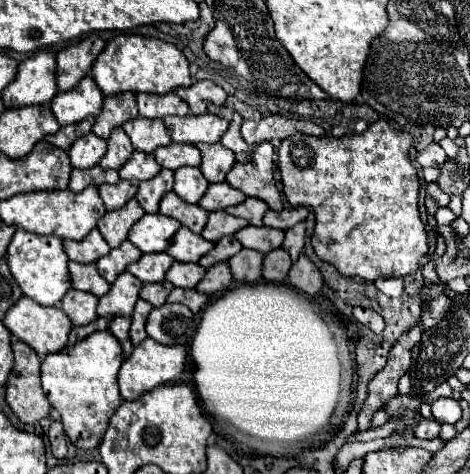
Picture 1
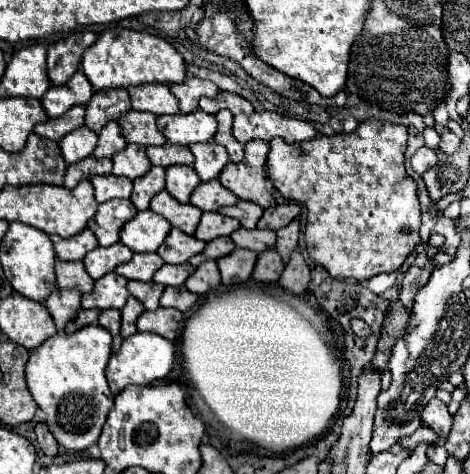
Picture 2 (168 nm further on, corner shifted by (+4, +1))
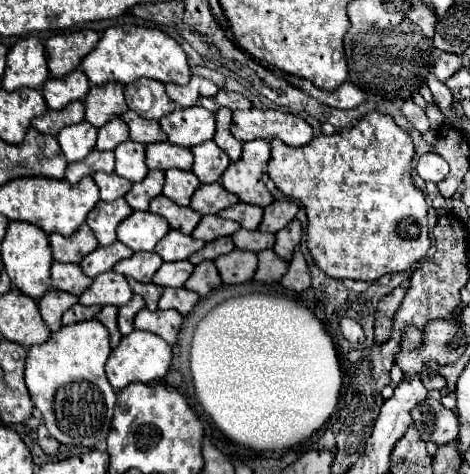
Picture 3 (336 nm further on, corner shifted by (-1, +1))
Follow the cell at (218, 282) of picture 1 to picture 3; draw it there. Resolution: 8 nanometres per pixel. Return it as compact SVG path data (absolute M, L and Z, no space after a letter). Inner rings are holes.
M211 260L197 264L195 272L185 282L185 288L197 292L199 296L207 296L209 292L213 292L219 286L221 286L221 276L217 272L215 262L211 262Z

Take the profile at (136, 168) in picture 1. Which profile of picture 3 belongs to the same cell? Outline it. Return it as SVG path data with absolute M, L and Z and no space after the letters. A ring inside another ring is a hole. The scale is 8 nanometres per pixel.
M123 142L115 148L115 158L117 158L117 164L115 164L115 174L131 180L131 182L141 182L149 168L145 164L145 146L139 144L139 142Z

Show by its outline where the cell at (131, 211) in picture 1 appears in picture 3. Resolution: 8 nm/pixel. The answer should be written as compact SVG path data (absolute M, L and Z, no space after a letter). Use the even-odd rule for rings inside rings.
M119 198L115 202L99 202L87 218L87 224L95 232L101 246L111 246L111 242L117 240L117 226L127 216L131 216L131 212L133 208L125 202L125 198Z

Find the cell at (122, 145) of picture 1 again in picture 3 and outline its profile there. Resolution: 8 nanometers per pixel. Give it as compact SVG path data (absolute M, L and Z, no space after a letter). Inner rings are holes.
M113 118L111 122L107 122L107 126L99 128L99 136L97 136L97 150L105 152L105 150L115 150L115 146L119 146L121 142L129 140L129 128L121 118Z

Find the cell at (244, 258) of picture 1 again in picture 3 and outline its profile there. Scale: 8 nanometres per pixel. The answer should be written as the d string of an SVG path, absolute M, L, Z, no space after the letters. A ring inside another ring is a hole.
M235 248L231 254L217 258L215 264L225 284L243 284L251 280L257 270L257 254Z

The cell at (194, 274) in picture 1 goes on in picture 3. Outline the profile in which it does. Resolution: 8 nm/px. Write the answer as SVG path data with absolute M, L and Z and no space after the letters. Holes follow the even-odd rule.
M183 260L183 262L165 262L153 276L153 284L159 284L159 286L171 286L171 288L181 288L187 278L191 276L193 272L193 264L189 260Z

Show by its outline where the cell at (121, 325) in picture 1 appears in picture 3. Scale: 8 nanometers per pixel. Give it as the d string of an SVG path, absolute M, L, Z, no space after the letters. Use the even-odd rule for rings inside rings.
M103 306L103 310L97 314L97 320L109 330L111 334L111 346L119 346L121 342L121 332L117 328L117 308L115 306Z

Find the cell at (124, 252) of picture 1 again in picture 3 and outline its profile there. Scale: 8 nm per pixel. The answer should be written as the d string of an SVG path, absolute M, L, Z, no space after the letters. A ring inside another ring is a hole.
M113 242L111 246L99 246L91 254L87 254L87 258L83 258L83 262L79 266L83 268L83 272L89 278L95 278L101 272L113 270L113 266L119 260L125 260L125 258L131 258L131 256L133 256L133 250L131 248L127 248L121 242Z

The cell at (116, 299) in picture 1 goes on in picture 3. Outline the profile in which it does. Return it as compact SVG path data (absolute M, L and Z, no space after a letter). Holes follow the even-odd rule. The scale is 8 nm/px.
M103 272L99 274L93 284L79 296L79 304L83 306L93 306L93 304L113 304L113 306L123 306L131 300L133 292L127 284L127 278L117 272Z

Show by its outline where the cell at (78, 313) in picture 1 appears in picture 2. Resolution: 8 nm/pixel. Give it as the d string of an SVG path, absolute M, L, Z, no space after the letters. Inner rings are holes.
M54 288L52 294L44 300L44 306L48 308L54 326L58 332L64 330L66 322L76 316L80 310L80 292L78 290L66 290L66 288Z

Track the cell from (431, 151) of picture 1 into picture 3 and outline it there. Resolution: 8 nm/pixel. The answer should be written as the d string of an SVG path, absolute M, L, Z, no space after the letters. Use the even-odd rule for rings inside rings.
M427 152L417 162L417 174L427 182L439 182L449 174L449 164L439 154Z

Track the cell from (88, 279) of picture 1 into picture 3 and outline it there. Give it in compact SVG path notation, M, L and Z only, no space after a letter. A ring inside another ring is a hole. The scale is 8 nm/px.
M53 262L51 282L53 282L53 288L65 290L65 292L71 292L71 294L79 296L83 290L87 290L91 286L93 280L89 276L85 276L85 272L81 270L79 264Z

